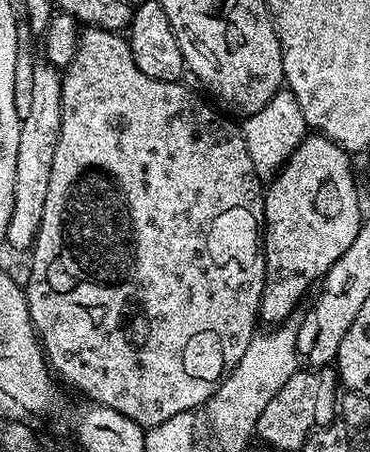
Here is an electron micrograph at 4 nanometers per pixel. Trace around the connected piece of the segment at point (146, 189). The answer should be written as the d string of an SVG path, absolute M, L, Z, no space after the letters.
M87 27L80 32L79 43L76 47L76 54L72 61L65 67L62 74L63 90L61 91L61 139L57 139L57 151L53 151L53 171L49 171L49 192L45 194L45 211L41 215L41 227L35 236L35 244L30 250L31 274L25 280L25 292L27 294L27 306L31 322L35 324L35 331L39 334L39 343L43 346L43 355L47 358L52 374L64 386L76 389L80 393L80 398L88 402L113 407L121 415L133 419L133 423L142 425L144 430L152 429L155 425L165 423L165 419L173 419L173 415L192 412L207 404L207 401L215 393L220 381L230 373L231 368L238 363L241 355L245 355L245 347L249 347L252 337L257 332L255 321L260 320L259 300L263 294L263 284L267 282L267 272L265 271L265 255L263 254L263 234L265 226L263 224L263 199L265 196L265 185L260 180L255 170L255 161L249 159L249 147L242 128L239 129L230 121L230 116L224 115L218 108L210 109L197 94L191 89L186 89L179 81L162 81L161 79L149 79L137 63L133 63L130 40L122 32L114 33L104 29Z

